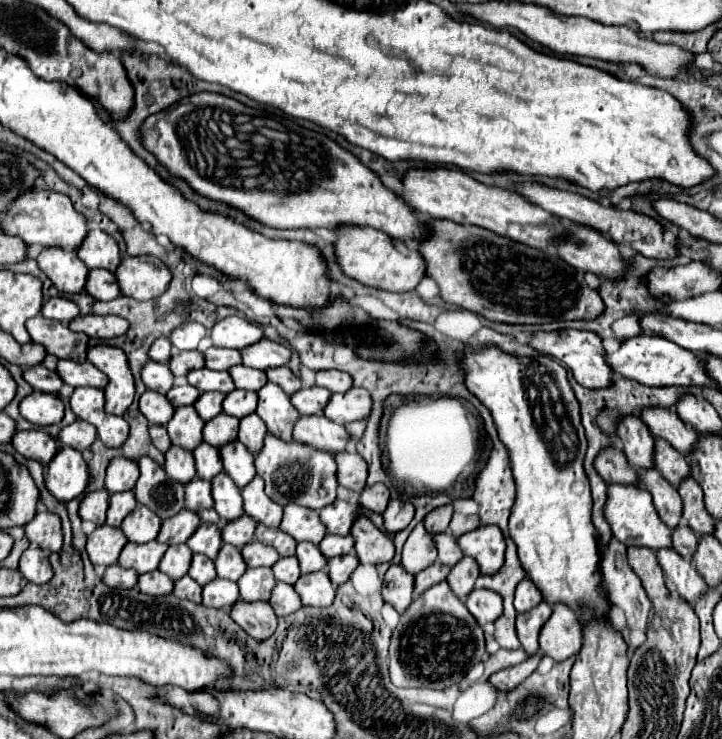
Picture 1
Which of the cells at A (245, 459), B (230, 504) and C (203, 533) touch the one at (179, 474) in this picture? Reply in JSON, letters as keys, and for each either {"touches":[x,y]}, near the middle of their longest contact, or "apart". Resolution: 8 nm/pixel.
{"A":"apart","B":"apart","C":"apart"}

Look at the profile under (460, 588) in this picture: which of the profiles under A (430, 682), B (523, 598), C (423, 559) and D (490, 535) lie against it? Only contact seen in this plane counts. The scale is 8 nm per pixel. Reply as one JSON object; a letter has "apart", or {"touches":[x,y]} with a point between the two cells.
{"A":{"touches":[453,592]},"B":"apart","C":"apart","D":{"touches":[476,561]}}

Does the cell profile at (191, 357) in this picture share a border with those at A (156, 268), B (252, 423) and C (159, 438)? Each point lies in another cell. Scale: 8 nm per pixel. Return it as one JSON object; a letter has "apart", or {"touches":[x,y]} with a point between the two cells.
{"A":"apart","B":"apart","C":"apart"}

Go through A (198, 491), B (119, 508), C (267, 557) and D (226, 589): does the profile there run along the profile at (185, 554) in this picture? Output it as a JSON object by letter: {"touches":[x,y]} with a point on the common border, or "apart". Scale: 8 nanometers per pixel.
{"A":"apart","B":"apart","C":"apart","D":"apart"}

